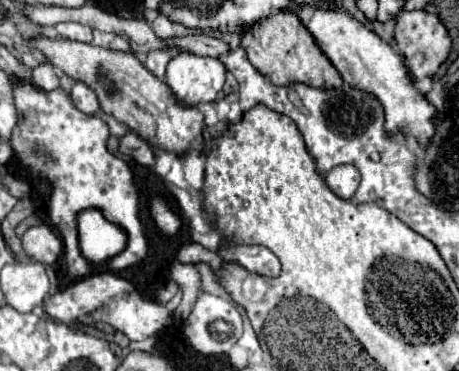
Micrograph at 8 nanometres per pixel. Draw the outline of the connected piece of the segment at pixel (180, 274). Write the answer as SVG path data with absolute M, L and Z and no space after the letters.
M172 263L170 279L176 281L182 287L182 291L184 291L182 303L176 307L174 315L190 315L190 307L194 305L194 299L198 297L198 293L202 293L202 289L200 289L200 275L196 271L196 265Z

